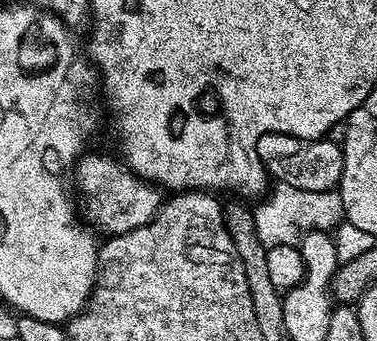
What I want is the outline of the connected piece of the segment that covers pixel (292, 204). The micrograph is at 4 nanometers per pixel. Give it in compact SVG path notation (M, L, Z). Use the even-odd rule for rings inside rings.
M280 181L274 182L274 184L268 194L258 202L262 203L258 207L252 208L255 233L265 248L288 243L296 244L299 233L310 231L329 233L342 224L345 210L340 190L311 193L309 189L295 189L295 185L287 185Z

